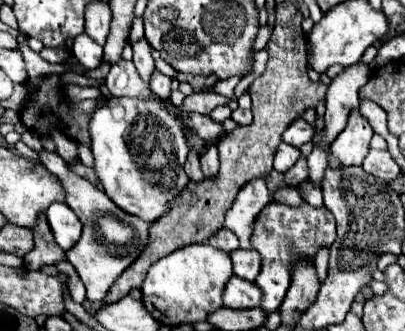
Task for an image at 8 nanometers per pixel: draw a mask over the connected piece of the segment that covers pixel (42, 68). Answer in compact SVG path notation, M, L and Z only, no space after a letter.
M21 32L17 41L19 43L19 50L22 53L30 80L34 80L41 75L54 73L62 74L72 70L71 65L65 63L52 65L43 60L38 53L33 52L32 49L30 49L28 46L28 38Z

